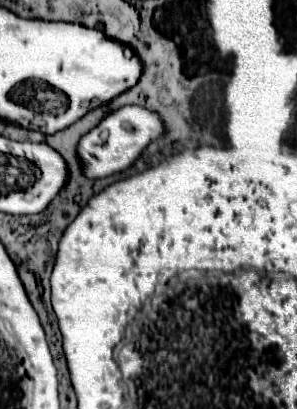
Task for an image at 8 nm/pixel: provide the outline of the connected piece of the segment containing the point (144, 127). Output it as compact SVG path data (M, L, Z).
M123 106L115 112L111 112L111 116L107 116L107 120L101 120L79 142L79 158L83 160L85 176L105 178L105 176L127 170L143 154L143 150L151 142L157 142L165 132L167 132L167 128L163 124L163 118L157 112L147 110L143 106Z

